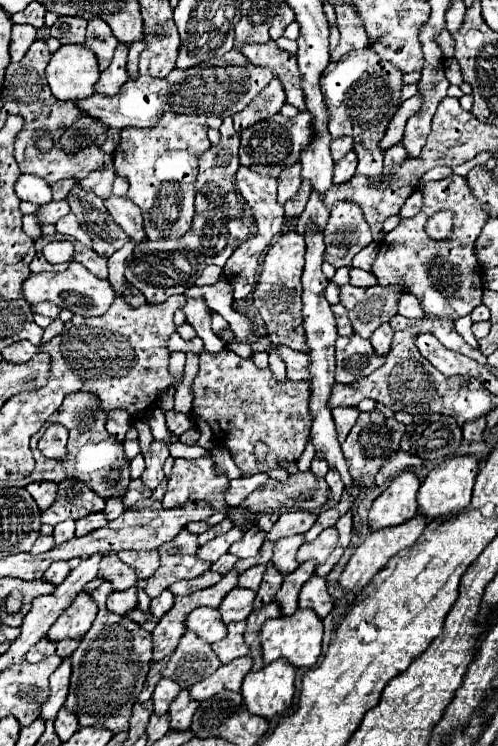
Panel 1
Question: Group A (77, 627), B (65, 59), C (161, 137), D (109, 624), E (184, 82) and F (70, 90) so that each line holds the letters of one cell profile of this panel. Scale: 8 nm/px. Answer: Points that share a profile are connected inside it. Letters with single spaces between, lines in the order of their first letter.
A
B F
C
D
E

